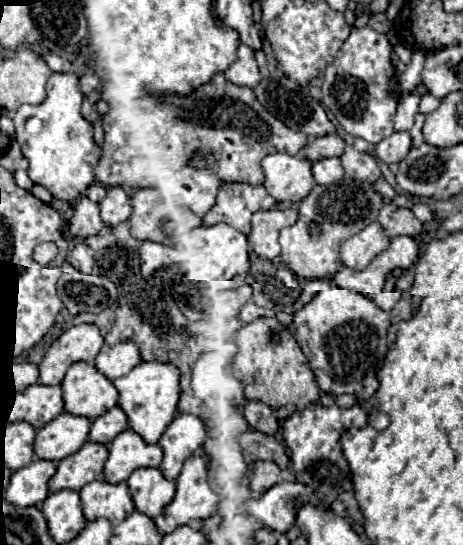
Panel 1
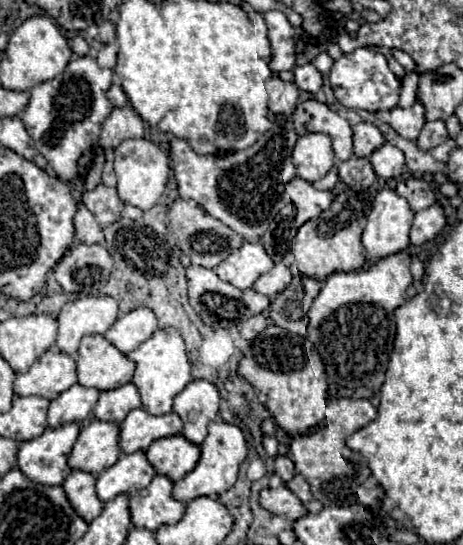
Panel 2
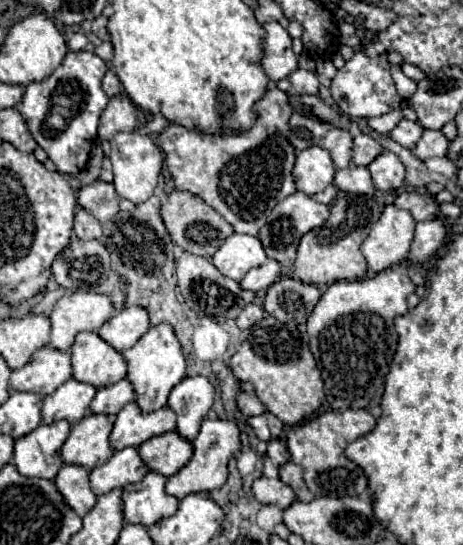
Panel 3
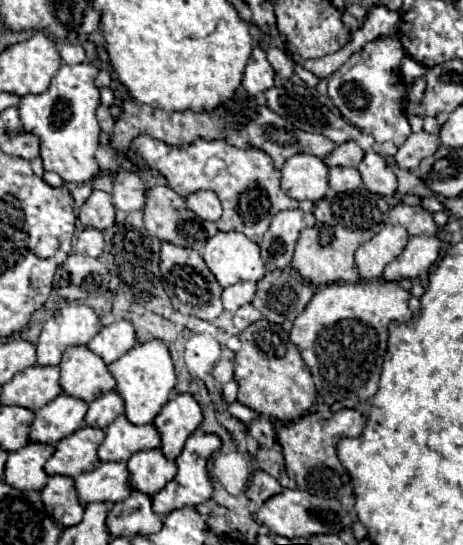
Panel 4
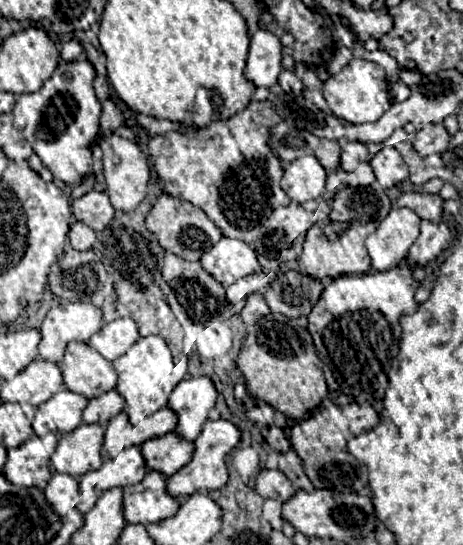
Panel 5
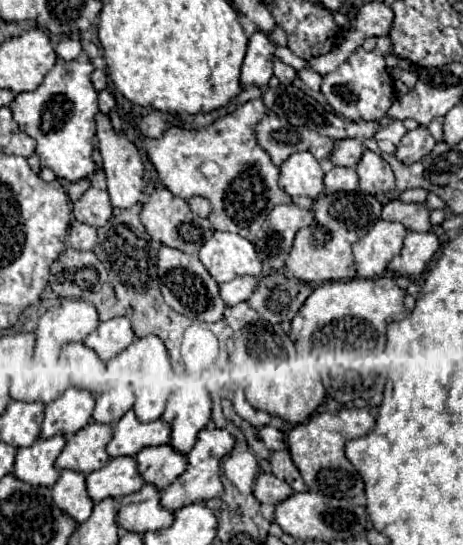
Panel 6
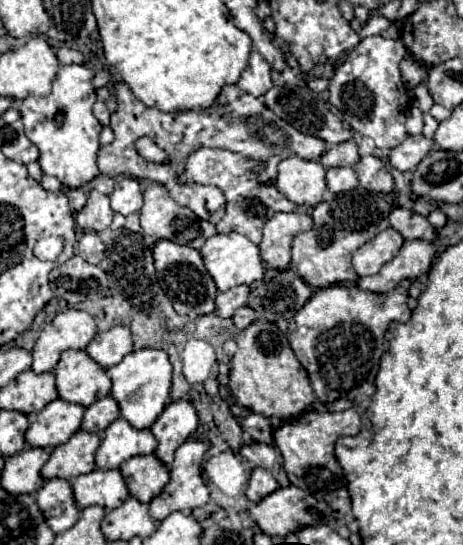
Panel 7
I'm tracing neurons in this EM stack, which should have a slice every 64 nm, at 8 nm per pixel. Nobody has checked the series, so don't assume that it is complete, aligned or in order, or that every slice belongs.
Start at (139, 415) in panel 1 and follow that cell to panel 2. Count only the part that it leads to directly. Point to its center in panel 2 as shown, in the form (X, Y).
(162, 371)

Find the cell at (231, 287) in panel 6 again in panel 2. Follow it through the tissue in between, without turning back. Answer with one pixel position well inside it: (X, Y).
(270, 284)

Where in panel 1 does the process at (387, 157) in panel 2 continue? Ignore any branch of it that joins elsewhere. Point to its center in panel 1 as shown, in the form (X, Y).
(359, 165)

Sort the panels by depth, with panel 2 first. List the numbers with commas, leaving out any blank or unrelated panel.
2, 3, 5, 6, 4, 7, 1

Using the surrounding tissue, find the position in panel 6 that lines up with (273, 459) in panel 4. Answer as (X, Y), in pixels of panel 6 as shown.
(279, 459)

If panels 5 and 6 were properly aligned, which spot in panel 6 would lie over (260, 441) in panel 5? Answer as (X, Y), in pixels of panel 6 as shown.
(260, 447)

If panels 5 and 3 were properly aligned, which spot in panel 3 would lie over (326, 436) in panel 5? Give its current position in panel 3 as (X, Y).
(320, 442)

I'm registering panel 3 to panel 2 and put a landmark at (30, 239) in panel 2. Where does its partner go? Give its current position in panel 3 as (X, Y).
(28, 230)

